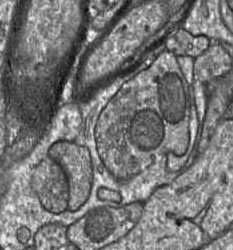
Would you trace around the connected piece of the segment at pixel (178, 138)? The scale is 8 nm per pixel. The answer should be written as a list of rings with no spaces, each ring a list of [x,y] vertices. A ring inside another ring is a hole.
[[[164,49],[147,69],[121,87],[101,113],[95,138],[104,165],[117,180],[127,181],[162,154],[185,154],[190,143],[192,110],[196,110],[192,85],[186,81],[177,56]]]

